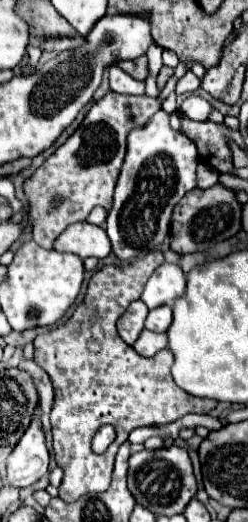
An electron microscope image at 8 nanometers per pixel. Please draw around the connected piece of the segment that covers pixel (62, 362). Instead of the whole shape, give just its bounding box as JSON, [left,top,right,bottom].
[34,251,216,501]

